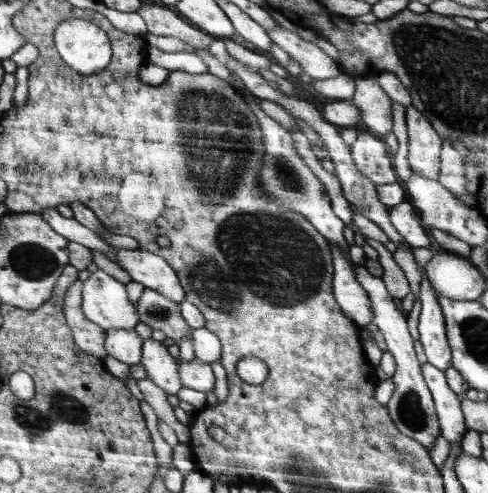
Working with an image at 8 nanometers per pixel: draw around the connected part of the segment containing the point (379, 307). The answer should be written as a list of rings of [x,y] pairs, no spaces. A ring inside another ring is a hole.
[[[354,264],[353,267],[356,281],[366,290],[371,303],[371,322],[378,326],[386,342],[386,349],[395,363],[395,373],[392,382],[395,385],[394,393],[390,402],[385,406],[389,409],[389,415],[393,423],[401,433],[410,436],[424,444],[432,452],[435,439],[438,437],[440,429],[435,411],[434,401],[422,376],[421,364],[418,362],[413,337],[407,326],[407,316],[404,315],[393,302],[391,295],[387,292],[382,278],[373,276],[365,266]]]

